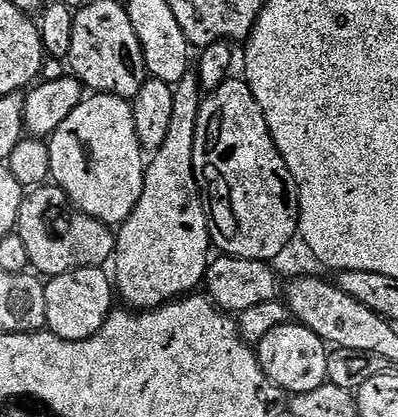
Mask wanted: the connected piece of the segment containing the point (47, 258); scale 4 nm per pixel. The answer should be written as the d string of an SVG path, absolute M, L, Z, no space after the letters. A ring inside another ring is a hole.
M53 183L23 196L16 234L27 248L29 268L46 279L77 269L105 266L114 256L115 230L80 211L70 202L66 192Z

